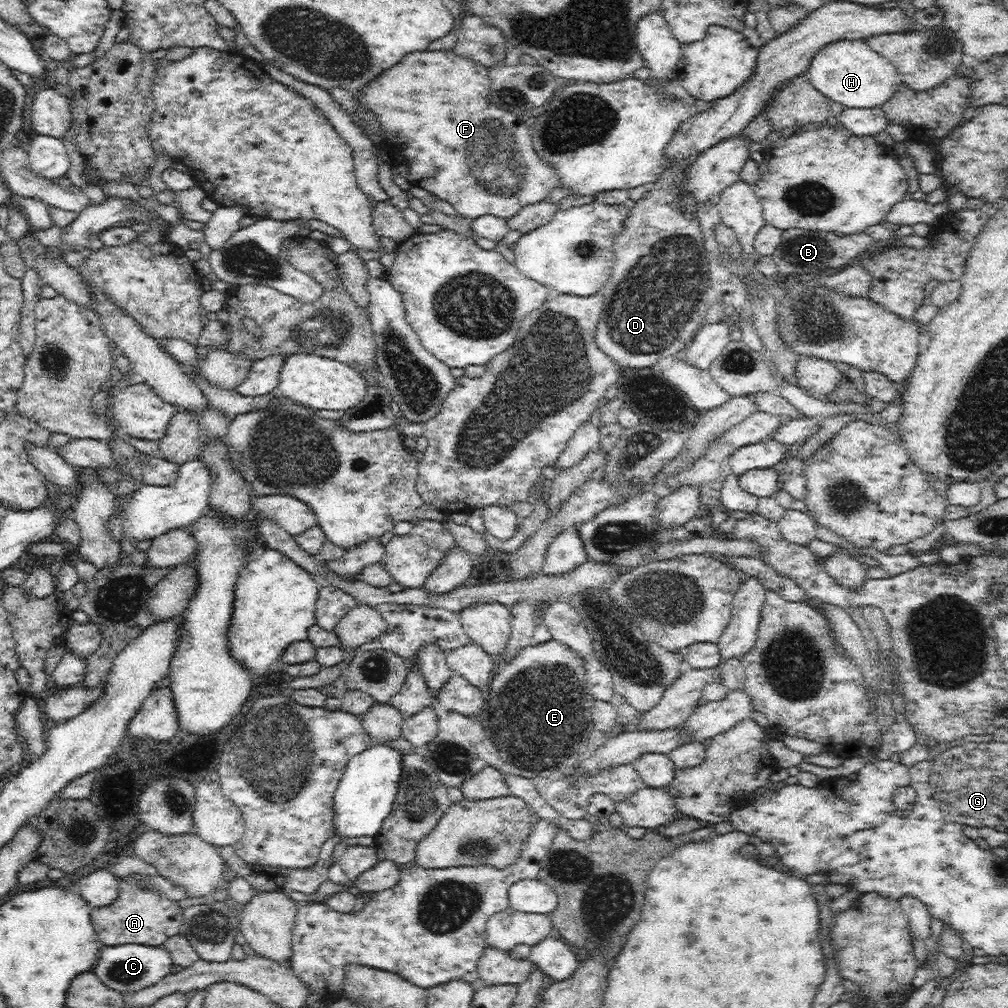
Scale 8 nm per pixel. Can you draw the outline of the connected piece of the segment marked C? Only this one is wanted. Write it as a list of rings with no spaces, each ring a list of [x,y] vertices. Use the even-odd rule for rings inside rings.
[[[121,944],[118,946],[103,945],[102,948],[104,950],[100,951],[100,958],[98,958],[96,968],[93,968],[92,972],[108,988],[122,994],[154,986],[166,978],[166,975],[170,974],[170,970],[172,970],[171,954],[163,945]]]

